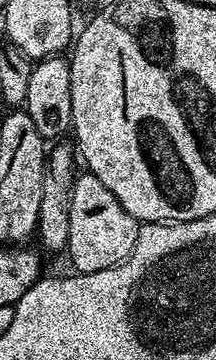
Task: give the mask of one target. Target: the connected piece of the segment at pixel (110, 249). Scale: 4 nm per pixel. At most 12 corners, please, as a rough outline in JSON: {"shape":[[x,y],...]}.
{"shape":[[94,173],[76,178],[68,255],[79,273],[123,263],[139,222]]}

